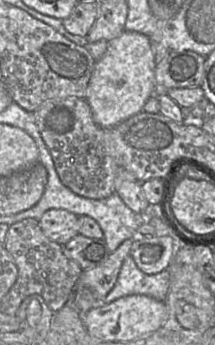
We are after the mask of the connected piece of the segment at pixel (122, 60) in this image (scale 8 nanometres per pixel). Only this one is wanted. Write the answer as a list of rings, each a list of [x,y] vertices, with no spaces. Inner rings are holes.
[[[124,30],[109,41],[106,52],[95,62],[86,90],[95,123],[110,128],[142,112],[148,99],[156,94],[155,67],[153,43],[145,34]]]

